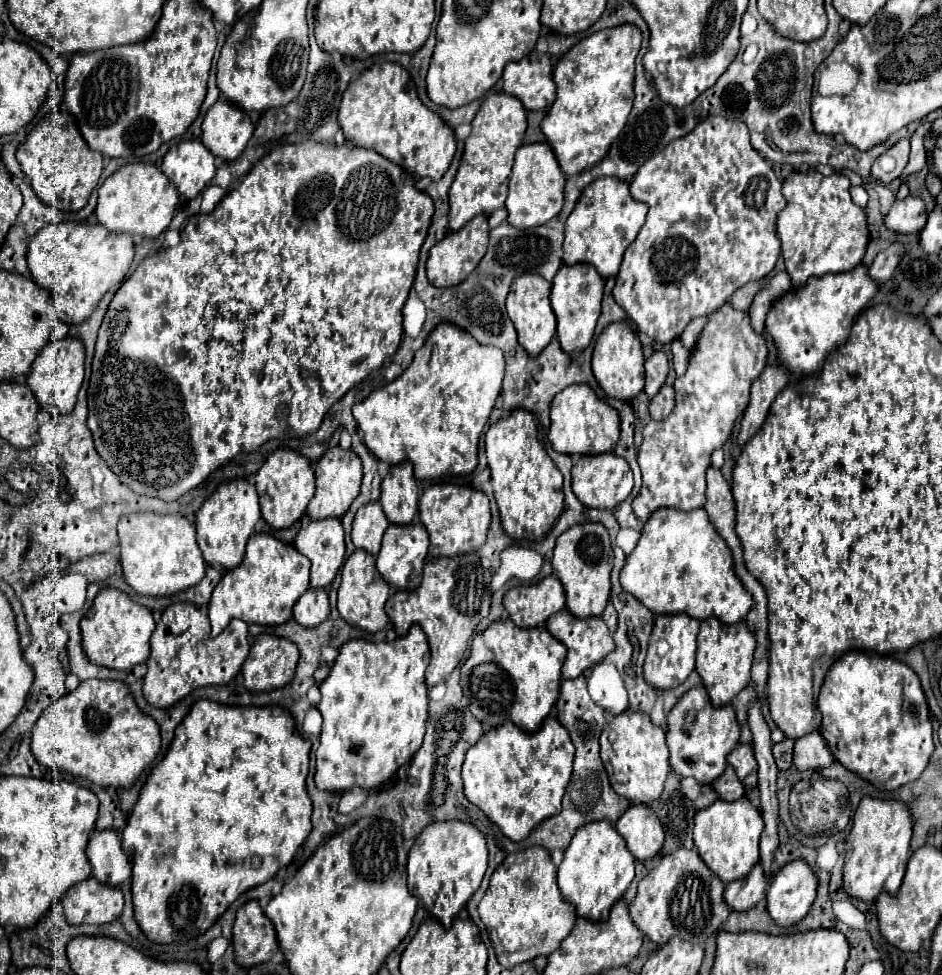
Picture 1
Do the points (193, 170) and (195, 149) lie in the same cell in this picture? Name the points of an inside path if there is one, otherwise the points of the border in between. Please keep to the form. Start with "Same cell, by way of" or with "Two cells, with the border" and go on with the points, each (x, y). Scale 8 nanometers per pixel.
Same cell, by way of (193, 160)

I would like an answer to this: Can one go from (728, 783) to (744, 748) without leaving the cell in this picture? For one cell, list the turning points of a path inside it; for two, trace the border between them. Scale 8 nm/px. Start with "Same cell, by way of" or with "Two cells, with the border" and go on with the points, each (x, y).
Two cells, with the border (727, 764), (730, 764), (732, 765), (732, 767), (734, 767), (734, 769), (736, 770), (736, 775), (740, 778), (740, 781), (744, 784), (745, 788)

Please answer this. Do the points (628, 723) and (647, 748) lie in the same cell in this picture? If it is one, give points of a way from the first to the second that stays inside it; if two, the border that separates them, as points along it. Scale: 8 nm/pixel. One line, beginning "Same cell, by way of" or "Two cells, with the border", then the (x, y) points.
Same cell, by way of (635, 738)

